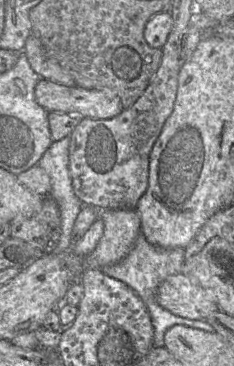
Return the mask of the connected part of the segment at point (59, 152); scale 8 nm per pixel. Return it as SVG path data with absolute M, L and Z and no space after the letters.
M70 136L52 141L37 163L49 176L49 196L56 201L60 209L61 236L57 247L52 251L54 253L72 251L73 226L83 206L74 193L69 173L69 144Z

